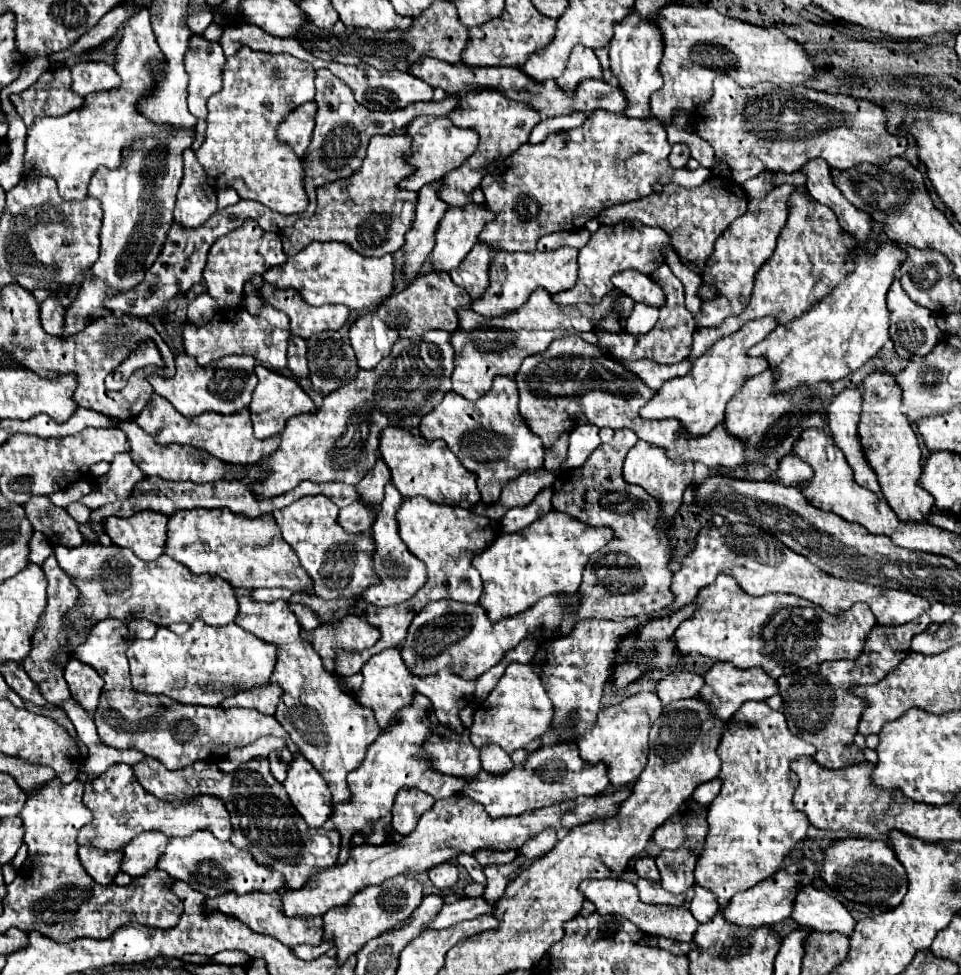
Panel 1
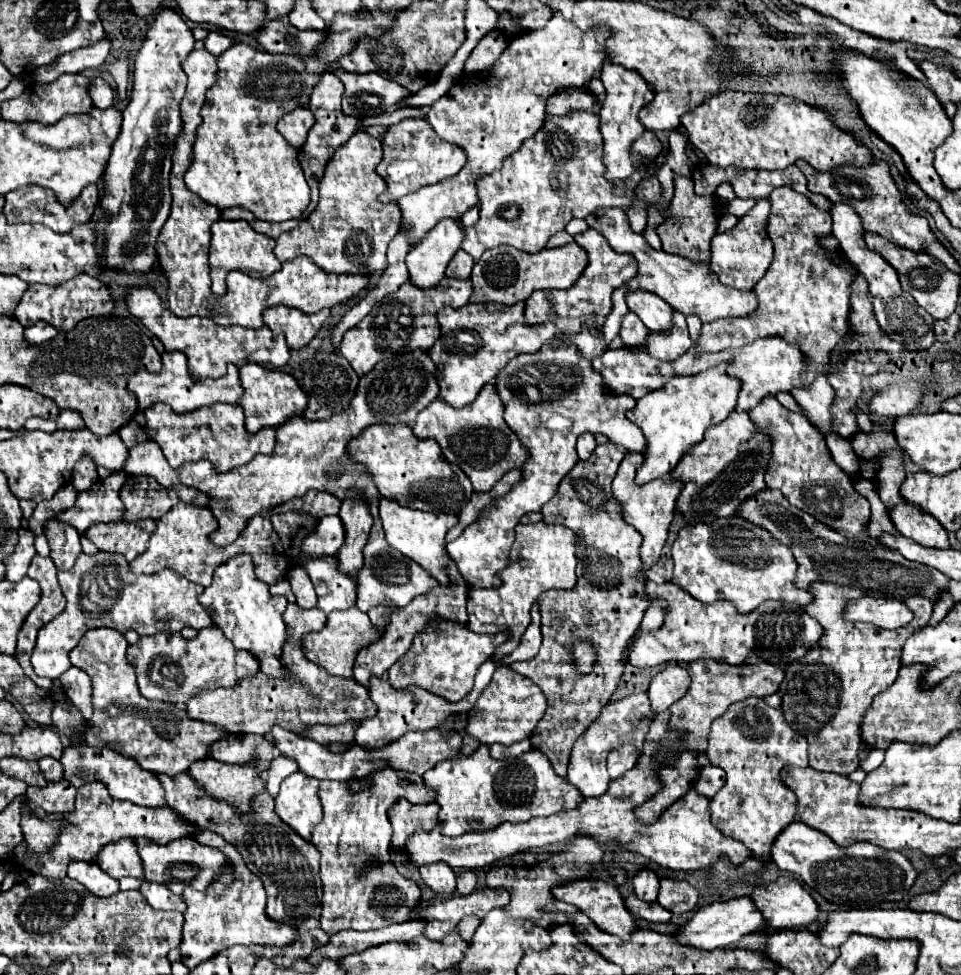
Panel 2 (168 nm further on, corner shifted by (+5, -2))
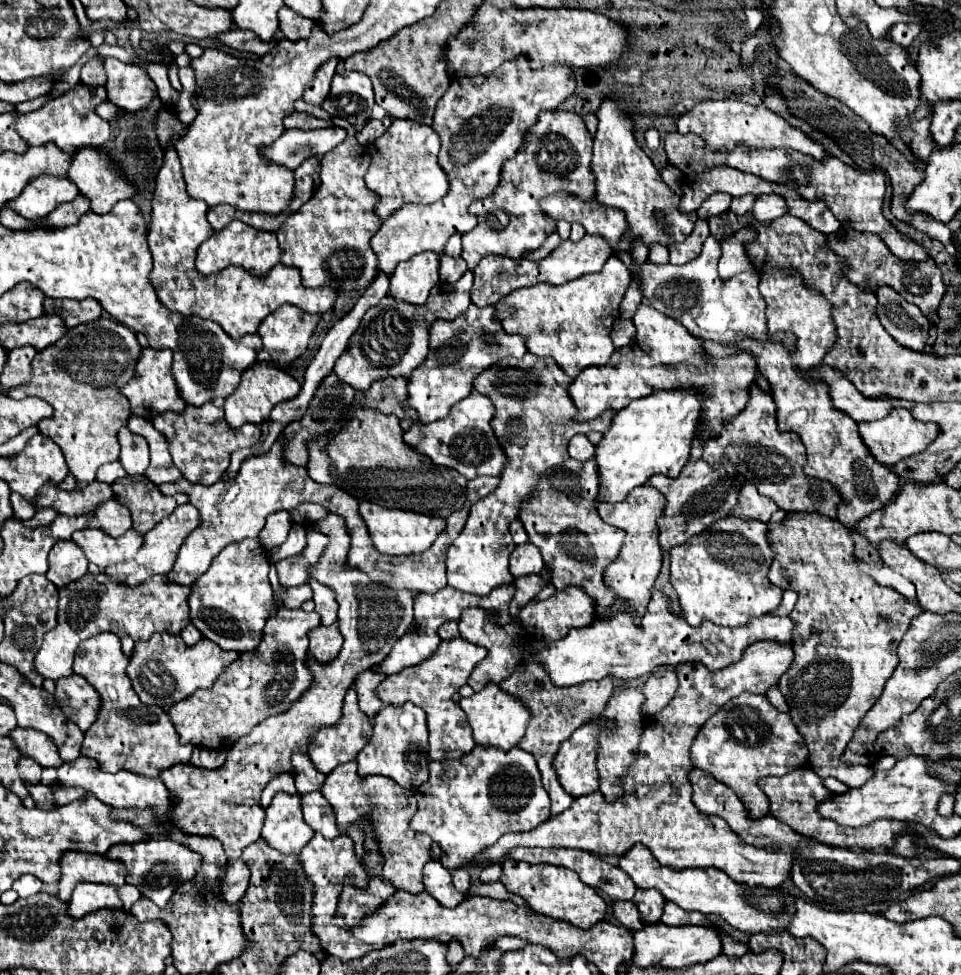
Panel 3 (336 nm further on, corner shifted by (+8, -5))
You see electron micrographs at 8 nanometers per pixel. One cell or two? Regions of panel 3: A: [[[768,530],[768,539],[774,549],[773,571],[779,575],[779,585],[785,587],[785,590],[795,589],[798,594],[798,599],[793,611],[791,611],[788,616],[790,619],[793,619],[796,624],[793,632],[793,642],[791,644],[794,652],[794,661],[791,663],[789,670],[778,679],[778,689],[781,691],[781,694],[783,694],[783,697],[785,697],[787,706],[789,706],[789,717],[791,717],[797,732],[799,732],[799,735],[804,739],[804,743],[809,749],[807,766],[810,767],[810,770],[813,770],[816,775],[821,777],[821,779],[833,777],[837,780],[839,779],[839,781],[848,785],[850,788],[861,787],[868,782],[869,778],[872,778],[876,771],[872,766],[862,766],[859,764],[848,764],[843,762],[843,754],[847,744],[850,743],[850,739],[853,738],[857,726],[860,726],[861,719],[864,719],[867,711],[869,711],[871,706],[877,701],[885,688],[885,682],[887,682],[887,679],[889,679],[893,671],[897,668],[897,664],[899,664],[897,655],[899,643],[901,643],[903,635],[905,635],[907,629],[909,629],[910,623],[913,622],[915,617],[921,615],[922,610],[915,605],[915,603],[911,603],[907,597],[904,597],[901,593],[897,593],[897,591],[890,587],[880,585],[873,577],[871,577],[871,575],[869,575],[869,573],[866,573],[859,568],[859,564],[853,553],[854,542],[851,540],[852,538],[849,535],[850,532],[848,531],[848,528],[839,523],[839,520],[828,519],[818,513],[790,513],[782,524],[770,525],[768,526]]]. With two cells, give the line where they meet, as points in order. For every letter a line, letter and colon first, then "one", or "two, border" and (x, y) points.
A: one

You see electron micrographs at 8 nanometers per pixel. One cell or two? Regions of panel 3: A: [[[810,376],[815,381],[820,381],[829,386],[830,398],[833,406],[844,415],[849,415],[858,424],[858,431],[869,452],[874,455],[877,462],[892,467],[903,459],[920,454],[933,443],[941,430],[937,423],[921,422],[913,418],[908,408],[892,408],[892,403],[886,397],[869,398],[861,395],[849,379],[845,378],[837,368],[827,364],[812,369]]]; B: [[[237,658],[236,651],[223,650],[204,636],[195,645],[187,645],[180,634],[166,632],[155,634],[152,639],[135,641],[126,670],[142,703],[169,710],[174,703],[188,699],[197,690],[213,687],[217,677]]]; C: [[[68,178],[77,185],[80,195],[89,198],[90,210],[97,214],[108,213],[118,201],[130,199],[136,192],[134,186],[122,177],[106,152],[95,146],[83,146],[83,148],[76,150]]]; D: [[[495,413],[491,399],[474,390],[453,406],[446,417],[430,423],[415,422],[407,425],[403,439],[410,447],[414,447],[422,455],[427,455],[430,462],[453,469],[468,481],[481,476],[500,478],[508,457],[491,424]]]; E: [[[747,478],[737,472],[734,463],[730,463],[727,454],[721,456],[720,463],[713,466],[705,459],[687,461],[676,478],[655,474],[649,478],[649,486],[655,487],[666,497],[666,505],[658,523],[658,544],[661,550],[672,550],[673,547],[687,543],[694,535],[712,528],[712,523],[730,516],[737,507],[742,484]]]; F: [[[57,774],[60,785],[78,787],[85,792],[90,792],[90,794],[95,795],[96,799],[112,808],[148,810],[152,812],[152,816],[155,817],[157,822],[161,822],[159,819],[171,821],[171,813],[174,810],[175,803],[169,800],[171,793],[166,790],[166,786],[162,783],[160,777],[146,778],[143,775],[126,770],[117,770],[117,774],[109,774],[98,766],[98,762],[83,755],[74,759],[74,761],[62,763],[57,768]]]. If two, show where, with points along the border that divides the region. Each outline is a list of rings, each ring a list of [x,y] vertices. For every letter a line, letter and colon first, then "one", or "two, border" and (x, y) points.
A: two, border (892, 408), (882, 418), (861, 421), (858, 424)
B: one
C: one
D: one
E: one
F: one

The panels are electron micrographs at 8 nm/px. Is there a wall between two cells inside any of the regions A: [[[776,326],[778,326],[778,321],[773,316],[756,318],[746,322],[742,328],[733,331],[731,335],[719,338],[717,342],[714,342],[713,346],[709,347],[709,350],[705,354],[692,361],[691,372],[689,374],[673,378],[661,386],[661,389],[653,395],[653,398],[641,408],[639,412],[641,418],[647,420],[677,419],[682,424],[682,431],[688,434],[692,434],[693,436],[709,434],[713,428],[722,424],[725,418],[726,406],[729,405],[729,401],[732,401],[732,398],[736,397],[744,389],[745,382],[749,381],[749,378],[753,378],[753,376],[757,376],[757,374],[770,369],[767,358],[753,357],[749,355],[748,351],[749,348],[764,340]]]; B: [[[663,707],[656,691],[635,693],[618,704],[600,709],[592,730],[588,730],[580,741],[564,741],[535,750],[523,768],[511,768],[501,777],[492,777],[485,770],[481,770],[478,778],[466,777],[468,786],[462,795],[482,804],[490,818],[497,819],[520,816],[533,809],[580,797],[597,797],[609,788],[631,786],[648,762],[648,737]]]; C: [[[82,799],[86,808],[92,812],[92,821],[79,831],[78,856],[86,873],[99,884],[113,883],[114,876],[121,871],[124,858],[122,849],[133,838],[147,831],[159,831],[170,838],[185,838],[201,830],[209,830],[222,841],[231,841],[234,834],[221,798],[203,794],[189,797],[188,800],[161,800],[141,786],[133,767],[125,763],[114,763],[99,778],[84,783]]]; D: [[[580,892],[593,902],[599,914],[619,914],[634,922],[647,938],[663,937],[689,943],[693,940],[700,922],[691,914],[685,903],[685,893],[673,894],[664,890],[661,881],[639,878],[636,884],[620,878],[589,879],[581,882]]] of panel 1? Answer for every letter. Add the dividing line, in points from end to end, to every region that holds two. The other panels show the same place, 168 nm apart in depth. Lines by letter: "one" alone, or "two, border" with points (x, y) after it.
A: one
B: two, border (576, 741), (579, 754), (583, 758), (591, 763), (603, 763), (608, 770), (611, 787)
C: two, border (80, 847), (86, 845), (99, 849), (121, 850)
D: two, border (636, 884), (638, 897), (642, 901), (685, 905)

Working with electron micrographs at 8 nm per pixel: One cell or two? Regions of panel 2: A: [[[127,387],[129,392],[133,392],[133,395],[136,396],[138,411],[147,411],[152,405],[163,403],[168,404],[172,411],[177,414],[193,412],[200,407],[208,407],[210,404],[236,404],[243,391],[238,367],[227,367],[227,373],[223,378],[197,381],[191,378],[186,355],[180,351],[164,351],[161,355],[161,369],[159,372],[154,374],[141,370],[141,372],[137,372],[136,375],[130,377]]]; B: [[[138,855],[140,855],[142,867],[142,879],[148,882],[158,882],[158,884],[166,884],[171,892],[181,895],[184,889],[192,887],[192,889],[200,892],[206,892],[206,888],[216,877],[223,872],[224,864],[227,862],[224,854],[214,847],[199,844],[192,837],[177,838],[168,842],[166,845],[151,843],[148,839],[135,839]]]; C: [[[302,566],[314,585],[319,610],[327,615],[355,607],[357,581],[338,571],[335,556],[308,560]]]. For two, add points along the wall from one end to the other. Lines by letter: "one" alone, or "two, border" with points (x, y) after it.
A: one
B: one
C: one

